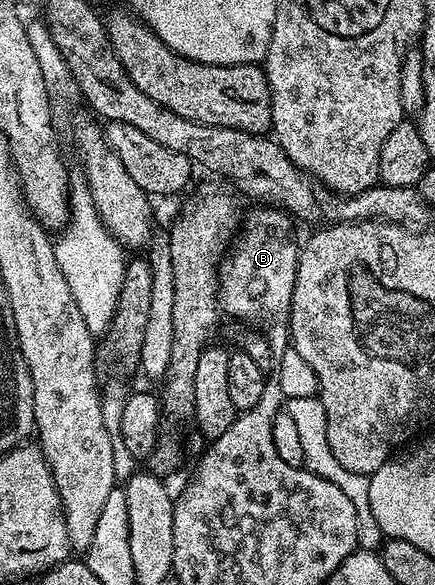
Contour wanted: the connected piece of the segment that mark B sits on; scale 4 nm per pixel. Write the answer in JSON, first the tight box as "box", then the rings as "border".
{"box":[219,207,301,358],"border":[[[255,207],[259,208],[245,216],[241,231],[219,265],[219,302],[226,315],[228,312],[231,316],[263,324],[262,331],[271,347],[272,357],[280,358],[291,348],[289,317],[301,244],[291,237],[293,220],[282,208]]]}

